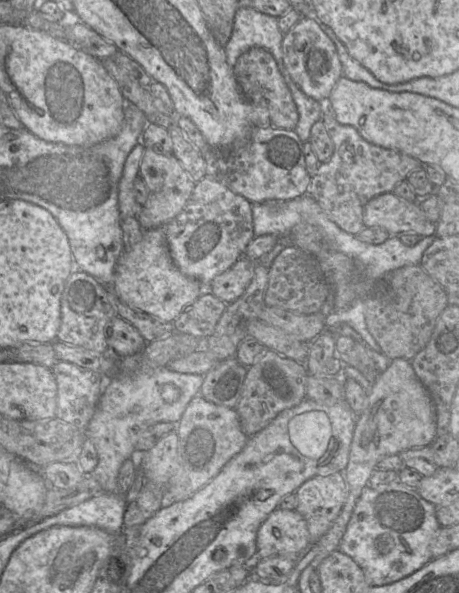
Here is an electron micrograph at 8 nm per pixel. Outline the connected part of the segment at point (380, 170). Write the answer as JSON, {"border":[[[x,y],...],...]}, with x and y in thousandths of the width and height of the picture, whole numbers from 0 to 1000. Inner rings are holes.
{"border":[[[719,185],[702,191],[699,202],[728,243],[728,256],[715,272],[704,273],[691,283],[686,295],[678,297],[669,325],[693,342],[721,373],[745,388],[778,396],[795,384],[791,352],[797,342],[817,331],[856,324],[863,312],[882,305],[895,290],[924,280],[887,260],[804,241],[789,233],[773,216],[741,209]]]}

